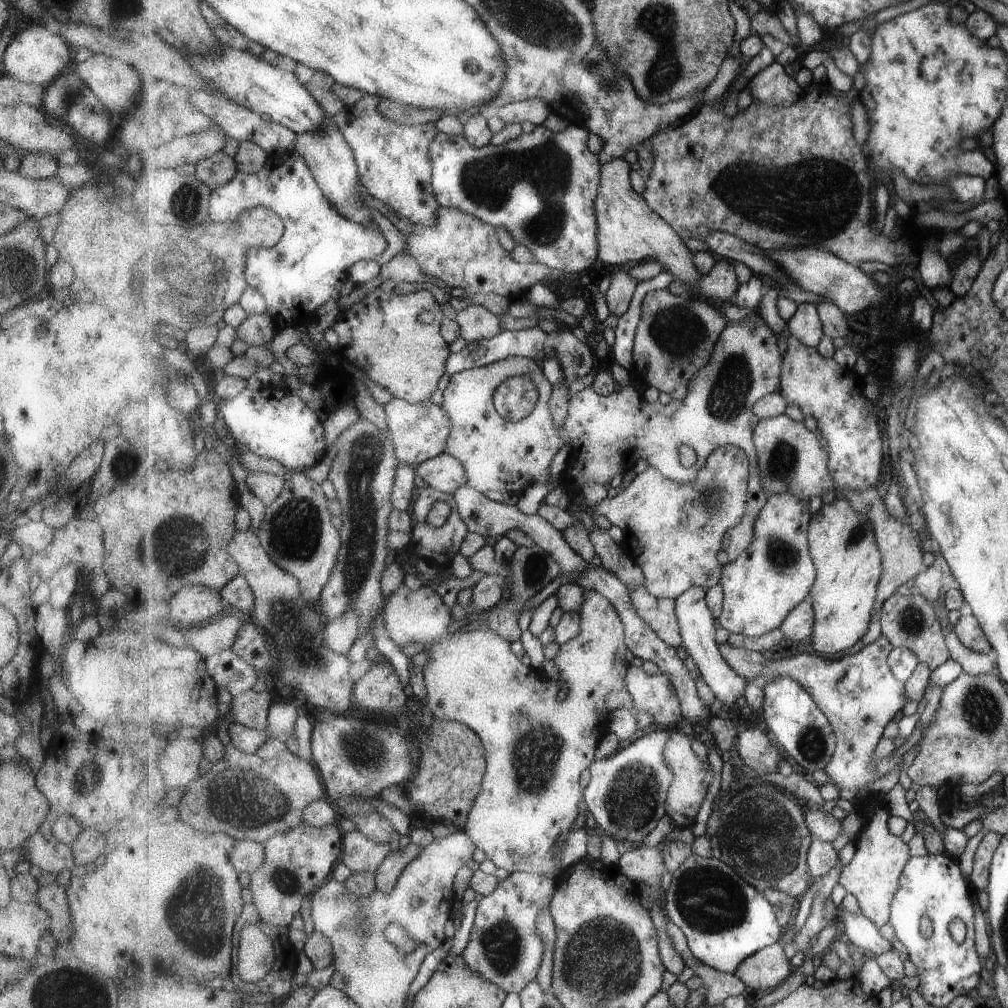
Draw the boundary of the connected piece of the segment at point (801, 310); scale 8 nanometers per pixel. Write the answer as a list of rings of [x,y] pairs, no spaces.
[[[801,303],[795,316],[787,323],[790,334],[807,346],[817,347],[826,335],[815,303]]]

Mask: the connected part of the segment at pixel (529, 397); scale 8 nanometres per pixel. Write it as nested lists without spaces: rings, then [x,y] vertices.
[[[511,377],[496,388],[494,405],[509,423],[518,423],[536,408],[540,392],[529,377]]]

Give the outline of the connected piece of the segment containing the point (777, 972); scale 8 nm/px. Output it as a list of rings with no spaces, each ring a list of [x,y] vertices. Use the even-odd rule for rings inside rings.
[[[779,942],[747,958],[735,974],[753,990],[773,990],[791,976],[795,970],[791,963]]]

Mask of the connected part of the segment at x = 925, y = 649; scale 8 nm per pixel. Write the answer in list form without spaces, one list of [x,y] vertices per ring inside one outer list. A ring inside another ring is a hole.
[[[921,593],[893,595],[881,608],[881,632],[894,647],[908,646],[915,654],[918,654],[920,663],[927,664],[931,670],[935,670],[945,660],[952,658],[938,618],[939,608]]]

